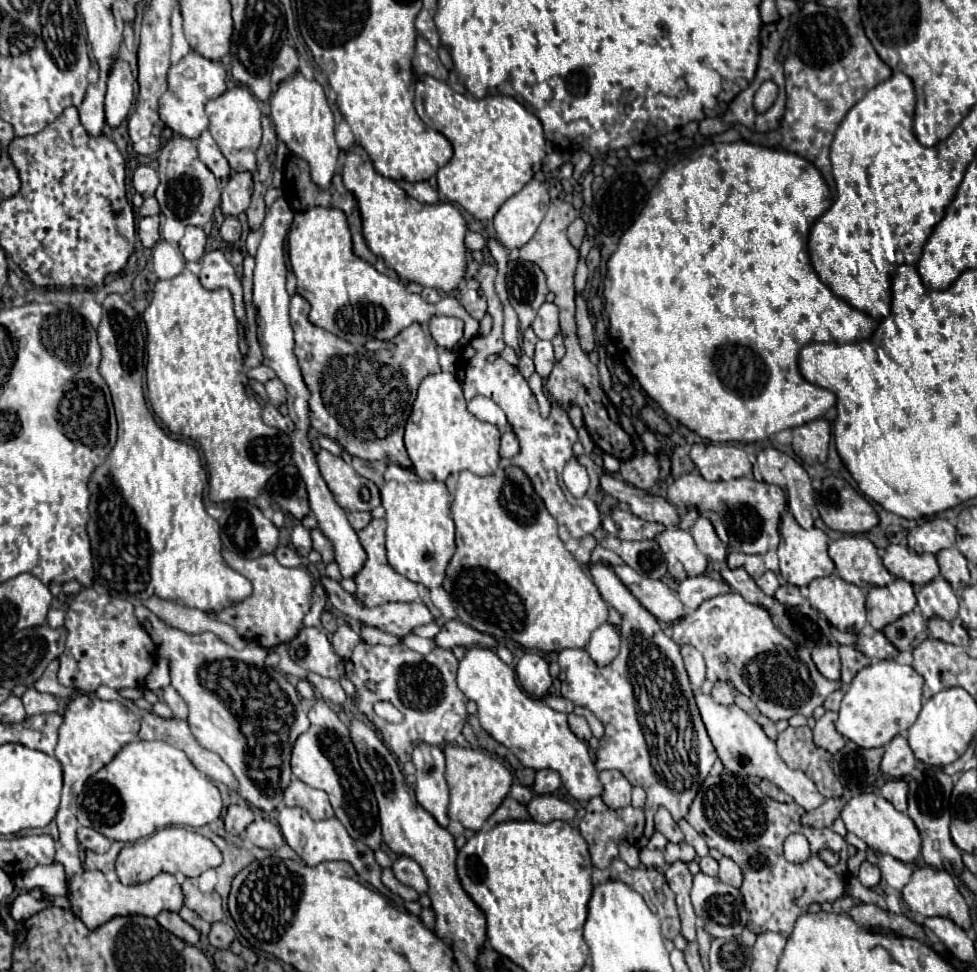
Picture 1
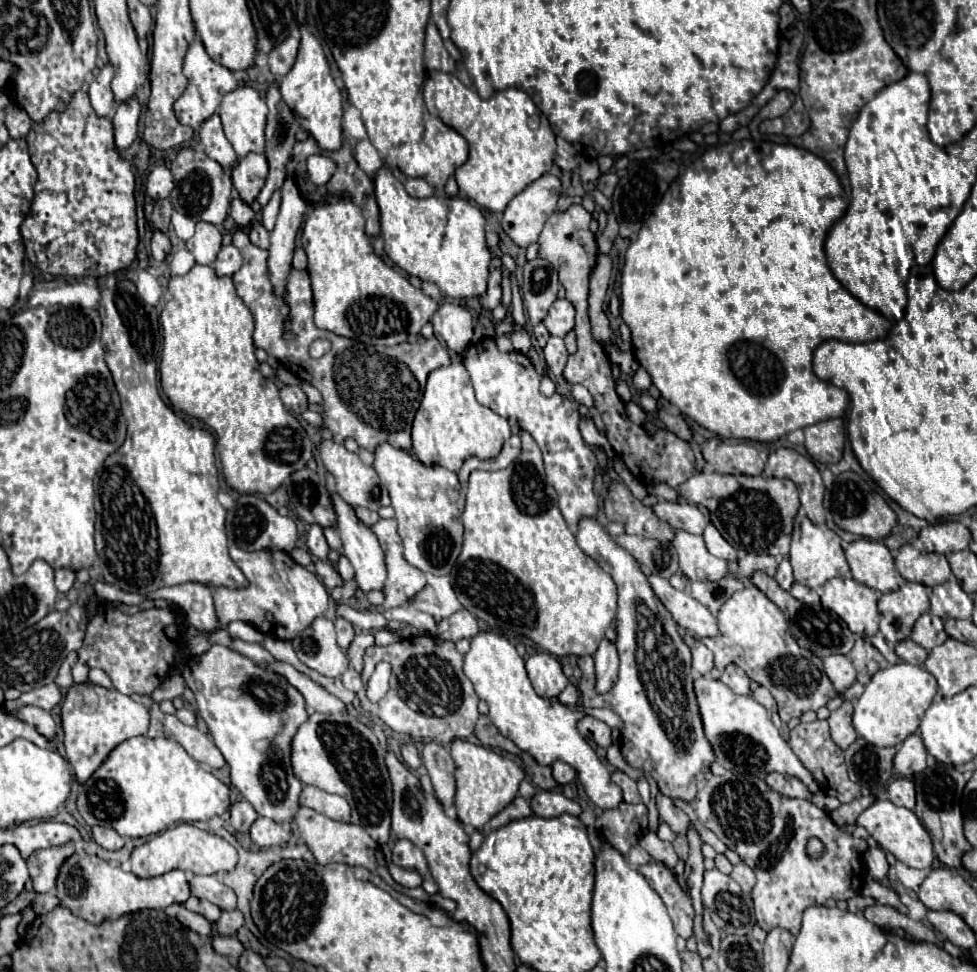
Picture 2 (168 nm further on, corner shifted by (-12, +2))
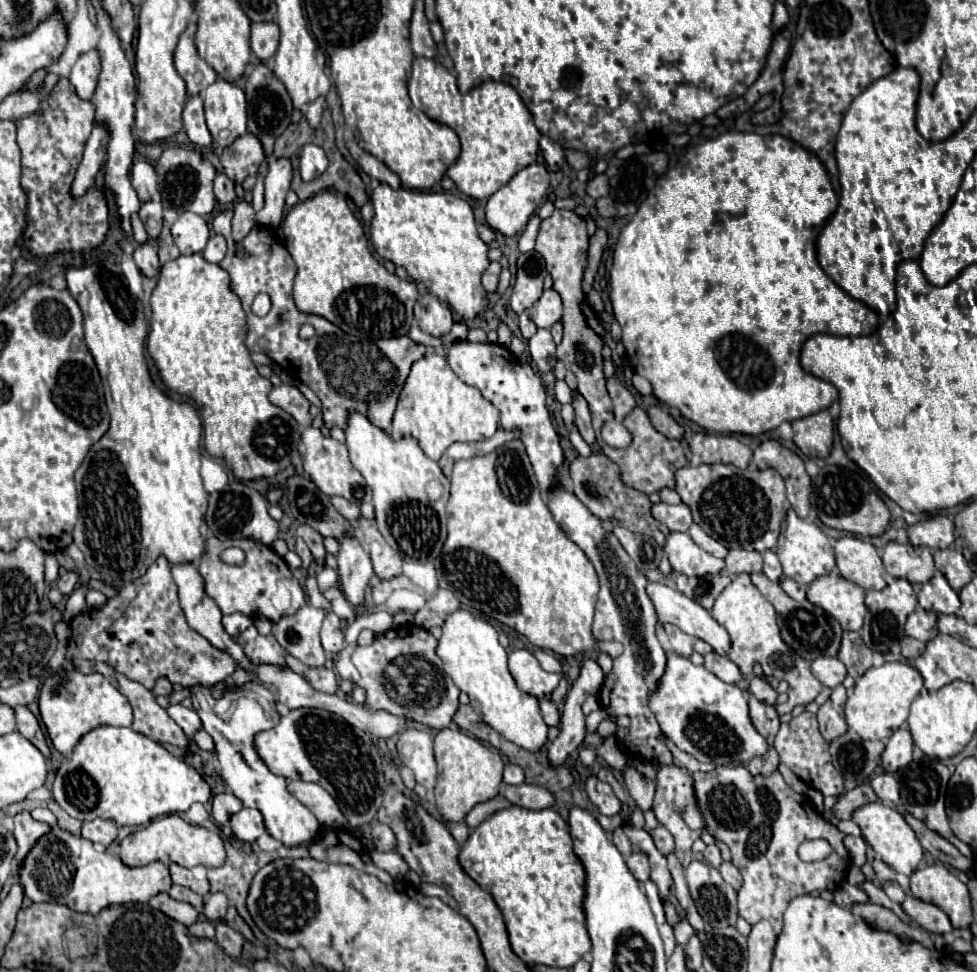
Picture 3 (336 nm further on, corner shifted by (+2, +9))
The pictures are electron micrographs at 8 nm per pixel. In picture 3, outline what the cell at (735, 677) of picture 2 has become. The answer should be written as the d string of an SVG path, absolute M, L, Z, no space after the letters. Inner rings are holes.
M711 652L711 654L705 656L705 668L727 684L735 684L735 682L741 680L741 672L739 672L737 664L733 664L725 656L719 656L717 652Z

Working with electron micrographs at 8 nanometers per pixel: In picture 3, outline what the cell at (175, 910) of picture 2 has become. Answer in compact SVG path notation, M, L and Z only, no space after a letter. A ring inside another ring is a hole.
M157 894L149 900L149 904L157 910L161 910L163 914L167 914L169 918L185 924L185 926L191 926L197 922L197 910L187 904L187 902L179 902L179 900L173 900L169 894Z

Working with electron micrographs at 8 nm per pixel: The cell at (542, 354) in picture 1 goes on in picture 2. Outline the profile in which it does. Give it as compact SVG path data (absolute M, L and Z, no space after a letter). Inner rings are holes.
M549 337L547 345L543 347L543 357L545 357L545 361L547 361L549 373L555 375L555 377L561 377L563 367L565 367L567 357L569 357L563 339L561 339L561 337Z

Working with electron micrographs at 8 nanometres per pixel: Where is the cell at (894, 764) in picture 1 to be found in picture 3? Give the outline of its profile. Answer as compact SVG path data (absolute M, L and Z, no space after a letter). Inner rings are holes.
M901 726L893 736L887 740L887 746L881 754L881 766L887 772L897 772L901 766L907 766L911 762L913 754L913 738L907 726Z

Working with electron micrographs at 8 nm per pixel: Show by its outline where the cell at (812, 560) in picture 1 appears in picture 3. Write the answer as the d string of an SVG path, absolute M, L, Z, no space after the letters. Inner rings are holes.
M793 510L787 512L775 554L783 566L783 576L793 578L799 584L811 584L815 578L835 570L835 556L833 556L833 546L829 538L821 532L817 524L799 518Z

